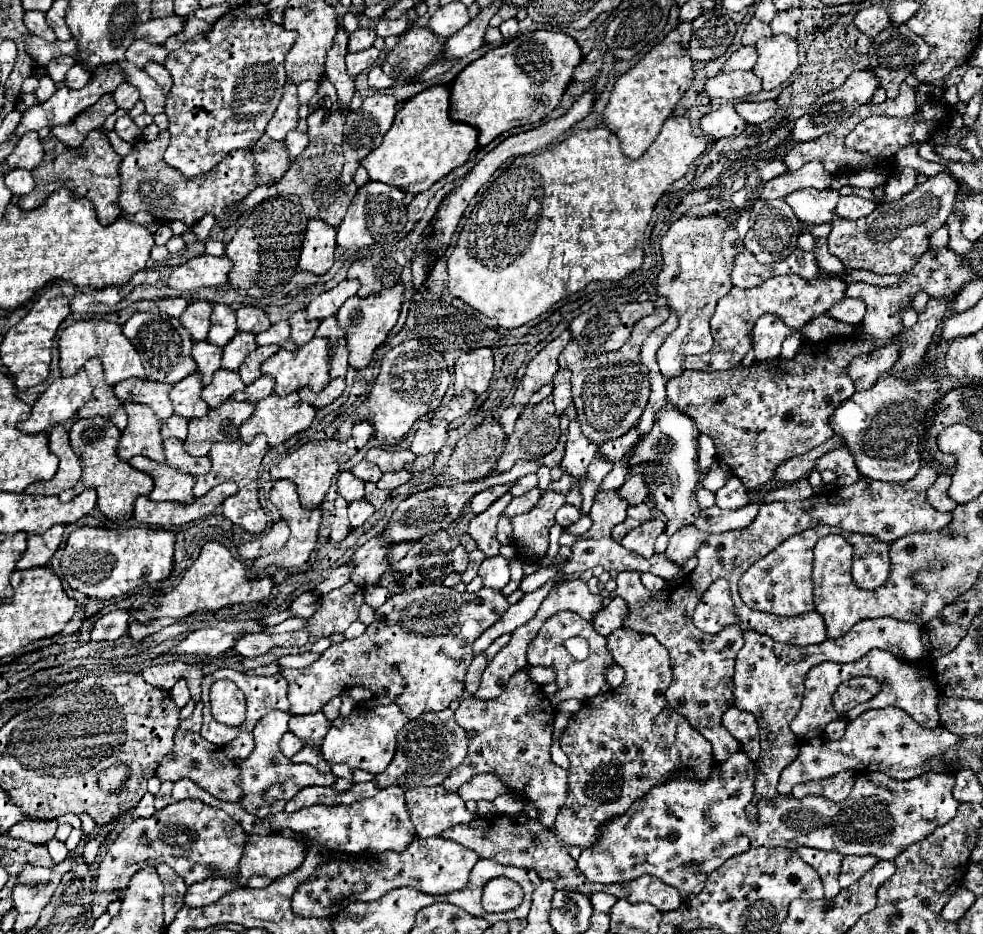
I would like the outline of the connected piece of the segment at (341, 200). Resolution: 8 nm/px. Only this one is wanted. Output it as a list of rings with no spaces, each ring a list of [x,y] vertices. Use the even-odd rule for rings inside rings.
[[[315,111],[311,117],[307,117],[309,123],[309,139],[311,145],[291,163],[289,171],[285,173],[285,179],[277,183],[275,187],[281,193],[293,193],[301,199],[303,211],[311,219],[325,219],[331,227],[339,227],[343,221],[347,207],[357,193],[355,183],[341,185],[337,183],[337,175],[341,173],[343,167],[343,151],[341,151],[341,139],[343,139],[343,123],[345,123],[347,111],[335,111],[335,113],[325,113]]]

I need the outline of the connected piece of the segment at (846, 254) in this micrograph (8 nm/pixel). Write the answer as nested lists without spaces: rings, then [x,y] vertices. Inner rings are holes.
[[[939,173],[929,177],[923,185],[915,185],[915,189],[901,199],[879,203],[877,209],[863,219],[833,219],[833,231],[827,237],[829,253],[839,257],[849,269],[867,269],[877,275],[909,273],[919,257],[929,249],[931,233],[943,227],[951,215],[957,191],[957,181],[949,173]]]

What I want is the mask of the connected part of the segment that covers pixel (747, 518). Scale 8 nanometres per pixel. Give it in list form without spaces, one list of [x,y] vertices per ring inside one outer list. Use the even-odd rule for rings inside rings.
[[[755,499],[753,503],[737,511],[725,511],[713,505],[709,509],[703,509],[693,525],[709,533],[725,533],[725,529],[745,529],[753,523],[753,517],[759,513],[759,507],[763,503],[765,503],[763,499]]]

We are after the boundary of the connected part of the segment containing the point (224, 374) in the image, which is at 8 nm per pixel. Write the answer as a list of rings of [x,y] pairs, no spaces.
[[[219,369],[217,375],[213,375],[213,381],[209,387],[203,387],[203,401],[215,409],[219,407],[221,403],[225,403],[235,391],[241,391],[245,385],[239,377],[237,371],[225,371],[225,369]]]

